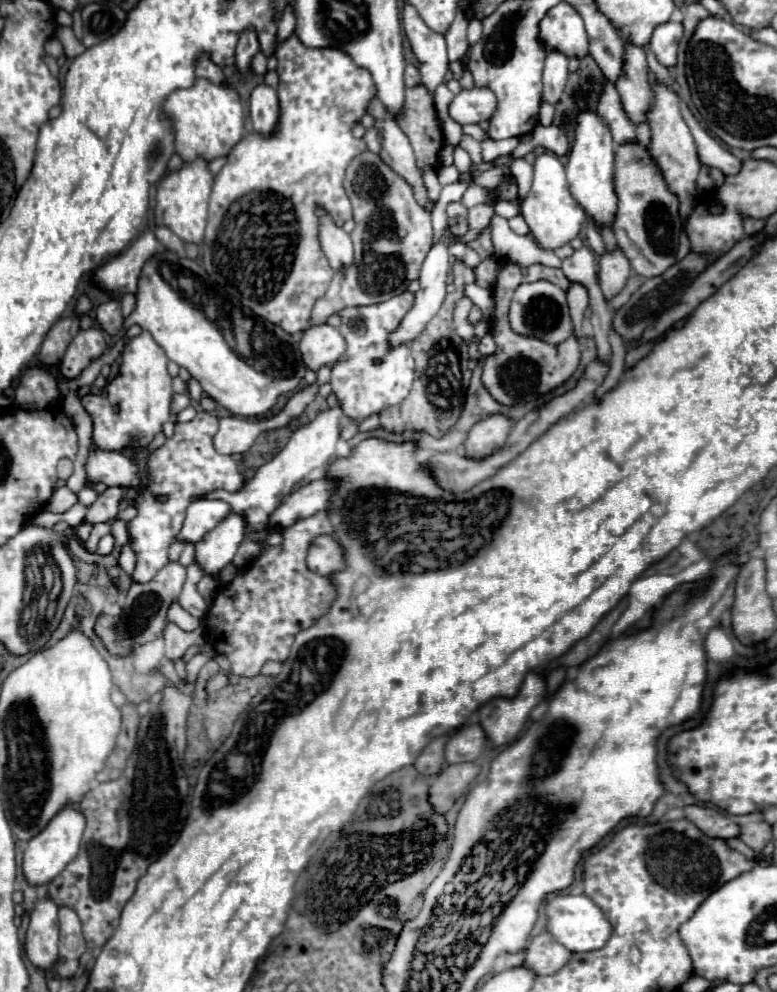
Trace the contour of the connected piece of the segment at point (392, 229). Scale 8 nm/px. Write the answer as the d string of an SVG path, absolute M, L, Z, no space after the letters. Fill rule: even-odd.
M364 152L350 162L350 166L346 168L344 188L346 188L346 194L348 194L348 198L354 206L356 230L352 232L352 242L354 242L356 258L354 258L350 268L346 268L342 274L336 274L332 278L332 284L330 284L328 292L314 304L312 316L310 316L312 326L324 324L332 314L340 312L342 308L378 304L378 302L384 302L392 296L398 296L398 294L406 292L408 284L418 278L420 266L422 266L422 262L424 262L424 258L426 258L426 254L432 246L430 212L422 210L422 206L418 206L414 202L414 194L412 194L410 186L406 184L406 180L398 178L398 174L394 174L394 170L390 170L390 166L386 166L376 154Z

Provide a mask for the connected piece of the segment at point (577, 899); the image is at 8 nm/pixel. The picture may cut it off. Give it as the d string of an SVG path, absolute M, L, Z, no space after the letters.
M558 894L546 902L546 914L548 914L548 932L572 952L598 950L608 942L612 934L612 924L604 916L604 912L596 906L596 902L590 900L588 896Z

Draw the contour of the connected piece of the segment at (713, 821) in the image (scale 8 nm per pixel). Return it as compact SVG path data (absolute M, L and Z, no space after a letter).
M684 806L684 814L690 822L694 822L706 836L712 838L734 838L738 836L738 824L734 824L726 814L714 810L714 808L706 808L706 806Z

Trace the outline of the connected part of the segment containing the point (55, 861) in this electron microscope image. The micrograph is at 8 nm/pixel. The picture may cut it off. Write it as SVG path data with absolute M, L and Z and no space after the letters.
M70 804L50 820L50 824L46 826L46 830L42 830L42 834L34 836L26 844L24 854L22 854L22 872L30 886L50 884L76 858L84 826L86 822L82 822L82 814L78 814L78 810L74 810L74 806Z

